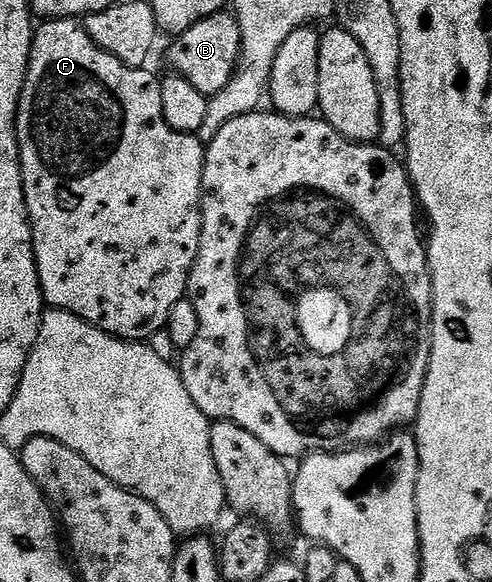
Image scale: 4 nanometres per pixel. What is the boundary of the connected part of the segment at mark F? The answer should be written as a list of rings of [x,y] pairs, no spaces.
[[[50,19],[42,22],[33,33],[29,72],[17,106],[17,144],[21,158],[23,193],[27,201],[29,224],[33,230],[33,252],[46,304],[54,311],[71,313],[117,339],[149,341],[153,335],[166,330],[171,309],[175,309],[175,305],[186,298],[189,274],[199,253],[201,182],[206,144],[197,135],[172,131],[167,125],[163,117],[161,79],[153,76],[149,69],[128,67],[119,61],[119,57],[97,47],[77,19]]]

